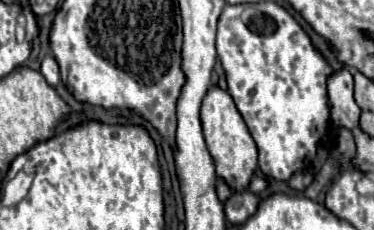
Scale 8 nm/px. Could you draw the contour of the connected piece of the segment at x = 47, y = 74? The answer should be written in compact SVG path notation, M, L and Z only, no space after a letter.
M48 54L44 60L42 60L42 68L40 72L44 74L44 78L48 80L50 86L56 86L60 82L60 66L56 62L56 58L52 54Z

